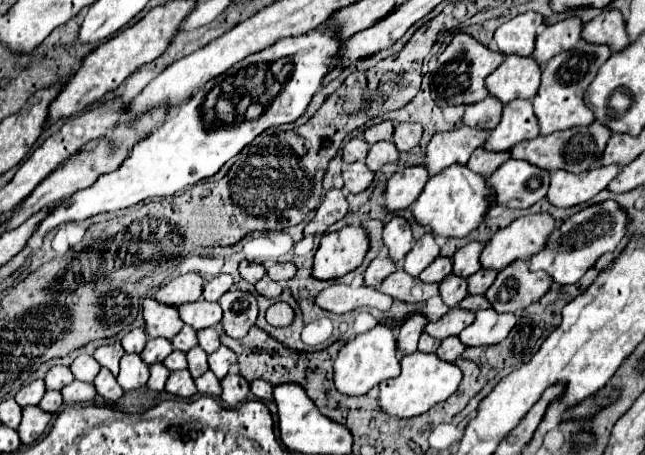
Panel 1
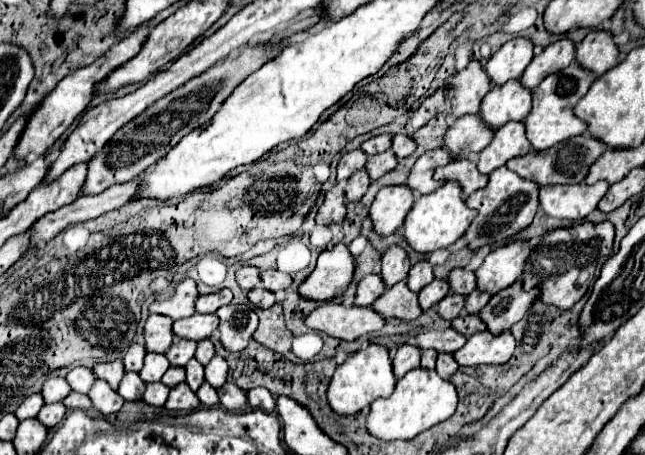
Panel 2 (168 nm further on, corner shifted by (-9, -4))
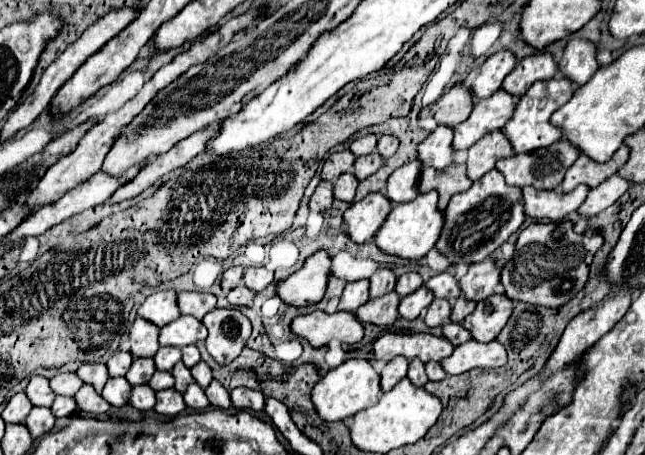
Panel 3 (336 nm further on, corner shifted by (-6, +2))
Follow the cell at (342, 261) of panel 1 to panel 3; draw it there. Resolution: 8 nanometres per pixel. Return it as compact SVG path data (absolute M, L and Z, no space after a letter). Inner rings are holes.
M317 251L307 257L305 265L275 285L275 295L293 307L307 307L319 303L327 289L331 259L325 251Z

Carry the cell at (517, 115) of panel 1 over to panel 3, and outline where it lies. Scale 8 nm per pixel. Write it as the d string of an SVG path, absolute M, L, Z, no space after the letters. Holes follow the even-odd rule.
M493 131L493 133L485 135L481 141L477 141L469 149L469 157L467 157L467 177L471 181L477 181L487 171L491 171L495 167L497 159L511 157L511 155L513 155L513 147L509 145L509 141L503 135L503 131Z

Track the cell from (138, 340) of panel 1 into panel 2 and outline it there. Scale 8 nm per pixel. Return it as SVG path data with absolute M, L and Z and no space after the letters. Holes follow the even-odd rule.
M132 343L126 357L124 357L124 367L126 371L140 371L142 363L144 363L144 355L146 355L146 347L140 343Z

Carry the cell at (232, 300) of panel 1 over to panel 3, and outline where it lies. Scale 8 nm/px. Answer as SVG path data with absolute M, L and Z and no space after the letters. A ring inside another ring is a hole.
M213 309L201 323L207 327L205 347L221 367L241 353L251 335L251 323L239 309Z

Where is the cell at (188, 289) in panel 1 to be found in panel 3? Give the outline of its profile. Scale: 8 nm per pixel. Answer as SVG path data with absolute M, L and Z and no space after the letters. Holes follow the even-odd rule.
M157 291L149 295L139 305L139 317L145 321L151 321L157 327L165 327L167 323L175 321L181 313L177 307L177 293L175 291Z

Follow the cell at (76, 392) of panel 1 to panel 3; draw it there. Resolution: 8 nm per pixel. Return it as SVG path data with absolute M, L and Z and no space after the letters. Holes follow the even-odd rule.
M61 395L55 397L55 401L53 401L53 405L51 405L51 413L53 413L55 417L67 417L67 415L71 415L73 411L75 411L75 401L73 401L73 397L61 397Z

